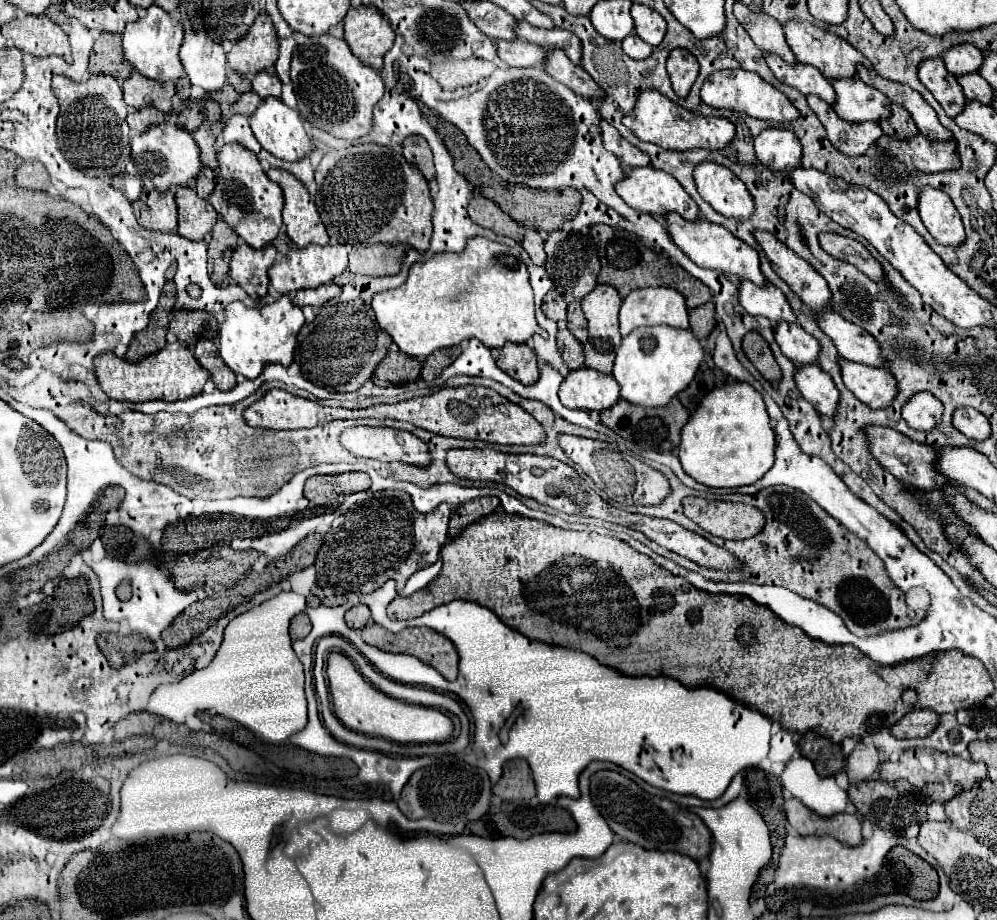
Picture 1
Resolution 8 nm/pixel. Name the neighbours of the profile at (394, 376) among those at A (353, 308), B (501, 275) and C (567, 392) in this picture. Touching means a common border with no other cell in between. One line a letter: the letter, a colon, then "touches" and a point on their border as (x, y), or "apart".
A: touches (378, 364)
B: touches (411, 355)
C: apart

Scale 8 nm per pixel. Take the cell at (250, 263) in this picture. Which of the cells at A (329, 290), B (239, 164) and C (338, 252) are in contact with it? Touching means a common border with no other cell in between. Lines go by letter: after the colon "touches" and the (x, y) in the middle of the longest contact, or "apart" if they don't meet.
A: apart
B: touches (257, 248)
C: touches (269, 269)

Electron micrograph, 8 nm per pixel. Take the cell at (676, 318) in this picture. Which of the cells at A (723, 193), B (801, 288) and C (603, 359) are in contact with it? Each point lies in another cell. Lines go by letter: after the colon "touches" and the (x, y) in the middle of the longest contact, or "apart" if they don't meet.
A: apart
B: apart
C: touches (618, 320)

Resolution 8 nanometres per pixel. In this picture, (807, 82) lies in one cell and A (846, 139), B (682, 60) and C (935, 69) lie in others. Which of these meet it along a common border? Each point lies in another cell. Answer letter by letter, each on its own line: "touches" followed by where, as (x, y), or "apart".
A: touches (820, 98)
B: apart
C: apart

